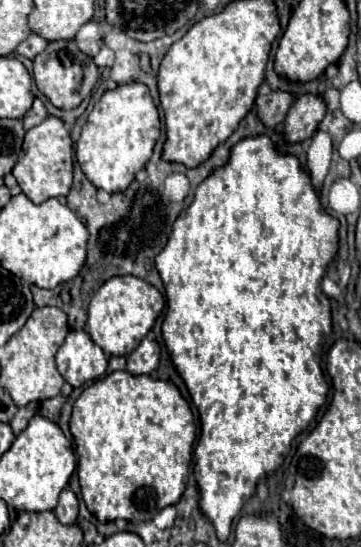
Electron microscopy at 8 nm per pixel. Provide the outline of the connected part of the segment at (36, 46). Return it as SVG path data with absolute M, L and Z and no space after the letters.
M30 34L30 36L16 48L16 52L18 52L20 56L26 56L26 58L34 60L40 52L44 52L46 46L48 46L48 42L46 42L42 36L38 36L38 34Z

